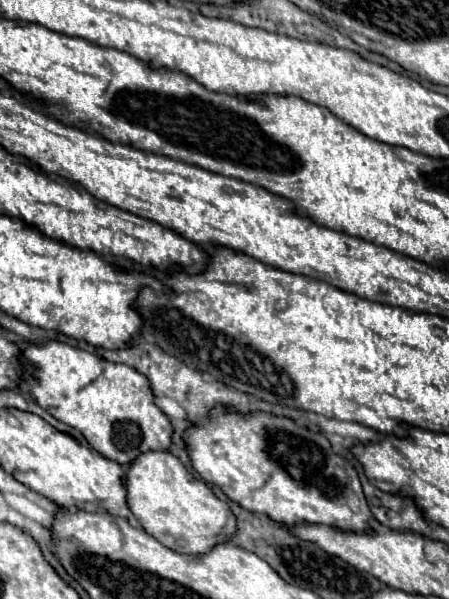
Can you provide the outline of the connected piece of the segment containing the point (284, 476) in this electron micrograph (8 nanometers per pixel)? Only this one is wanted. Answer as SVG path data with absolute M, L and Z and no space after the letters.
M216 405L208 411L208 419L206 423L196 423L196 425L190 425L186 431L184 431L184 443L186 443L186 449L188 449L188 455L190 455L190 461L192 461L192 467L194 471L208 483L214 483L218 485L232 501L240 503L240 507L252 511L252 513L264 513L268 515L272 521L276 523L300 523L300 521L306 521L306 523L336 523L336 527L370 527L368 521L372 517L368 505L366 505L366 497L362 493L362 485L360 485L360 479L358 479L358 473L354 469L354 465L336 455L332 451L332 445L330 441L314 431L314 429L308 429L304 425L298 425L294 419L290 417L276 417L276 415L270 415L270 413L264 413L264 411L254 411L254 413L236 413L236 411L228 411L228 407L224 405Z

